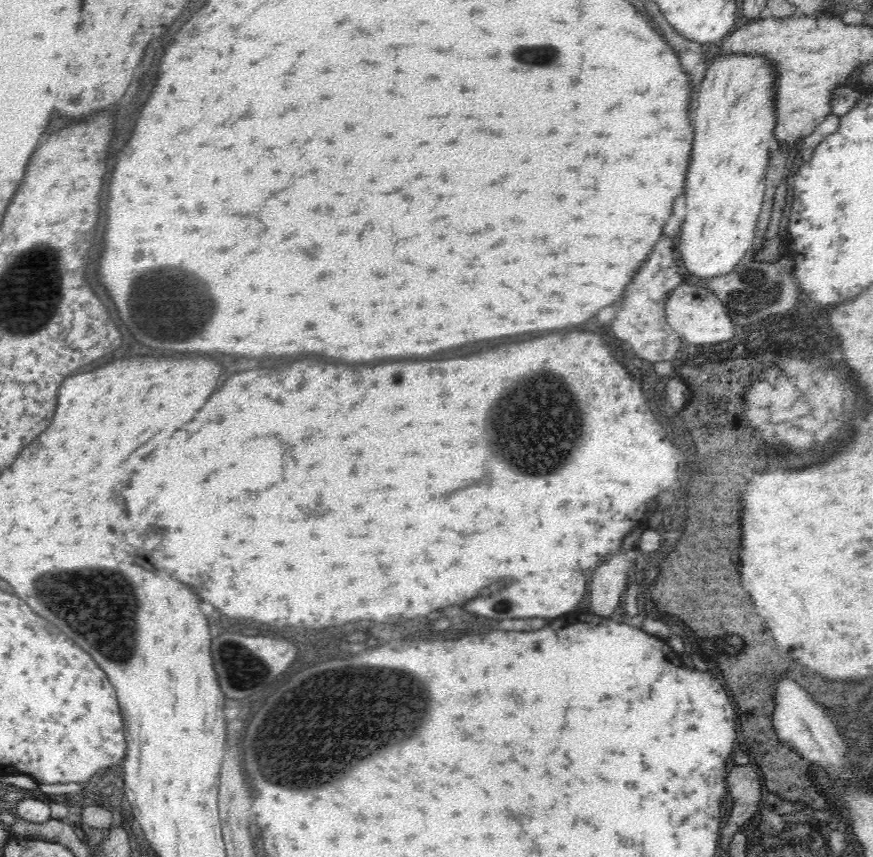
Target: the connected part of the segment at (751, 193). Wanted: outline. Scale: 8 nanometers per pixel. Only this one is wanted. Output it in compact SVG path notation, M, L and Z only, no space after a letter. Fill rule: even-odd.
M730 53L729 55L715 55L712 57L708 66L708 72L700 84L698 90L698 104L696 104L696 120L694 120L694 146L692 146L692 162L686 174L686 208L688 208L688 216L686 222L682 226L680 232L680 254L684 260L684 266L690 270L690 274L694 276L720 276L732 272L745 257L745 255L753 248L756 242L756 220L758 216L762 216L761 210L763 206L765 194L765 174L768 170L768 158L774 147L774 126L776 126L776 67L772 59L766 59L764 55L754 53L751 55L742 55L742 53Z

